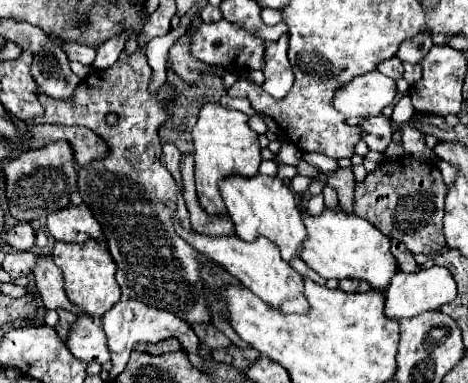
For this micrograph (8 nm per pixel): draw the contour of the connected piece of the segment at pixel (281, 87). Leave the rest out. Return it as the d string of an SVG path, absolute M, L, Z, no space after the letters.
M283 33L277 41L265 41L265 53L263 53L265 83L261 87L275 99L285 97L289 93L289 87L293 85L293 71L287 59L287 47L289 47L289 33Z

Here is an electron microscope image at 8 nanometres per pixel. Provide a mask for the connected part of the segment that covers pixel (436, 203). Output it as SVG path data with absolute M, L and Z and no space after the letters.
M413 157L385 159L379 169L367 173L365 181L355 187L355 215L373 223L389 239L403 241L411 253L439 253L445 247L443 213L447 185L441 171Z

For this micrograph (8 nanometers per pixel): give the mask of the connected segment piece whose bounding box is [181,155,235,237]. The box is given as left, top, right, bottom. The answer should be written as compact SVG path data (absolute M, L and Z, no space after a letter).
M183 155L181 159L181 173L183 173L183 197L191 215L191 227L193 231L209 237L231 237L235 235L233 221L223 215L223 217L209 217L195 195L195 181L193 181L193 155Z

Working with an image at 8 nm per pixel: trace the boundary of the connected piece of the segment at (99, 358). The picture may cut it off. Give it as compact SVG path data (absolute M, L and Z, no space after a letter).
M79 317L77 323L71 327L71 335L67 341L69 351L85 363L97 361L97 363L107 363L111 361L111 351L107 347L105 331L101 323L97 323L91 317Z

